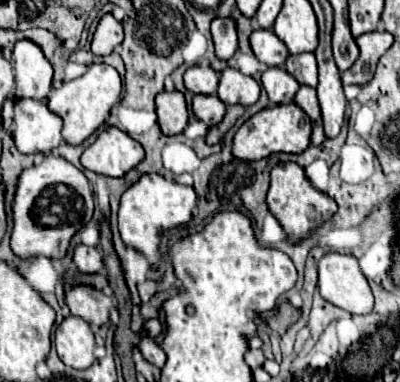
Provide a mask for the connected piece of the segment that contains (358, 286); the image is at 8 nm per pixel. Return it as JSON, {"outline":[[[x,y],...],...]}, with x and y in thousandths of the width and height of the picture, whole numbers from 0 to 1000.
{"outline":[[[815,665],[795,686],[795,754],[810,785],[880,822],[920,822],[935,801],[920,733],[880,665]]]}

